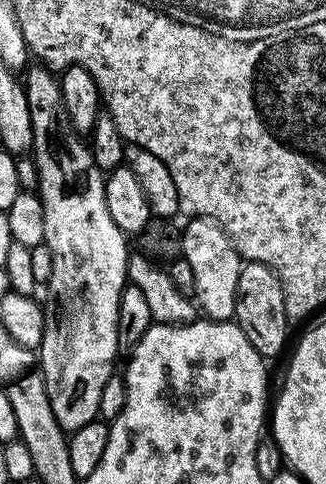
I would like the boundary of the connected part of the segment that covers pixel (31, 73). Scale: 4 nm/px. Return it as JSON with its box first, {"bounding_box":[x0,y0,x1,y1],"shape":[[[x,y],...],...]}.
{"bounding_box":[23,64,130,432],"shape":[[[32,64],[27,67],[26,75],[23,79],[24,88],[28,92],[28,103],[30,104],[30,120],[32,121],[32,149],[31,153],[36,160],[38,168],[38,176],[40,177],[39,196],[40,203],[44,209],[46,216],[46,232],[44,233],[44,245],[50,248],[52,259],[54,260],[54,268],[50,280],[46,284],[48,290],[48,302],[44,306],[44,335],[40,341],[38,351],[38,361],[40,364],[40,372],[44,375],[44,383],[46,384],[46,392],[50,400],[50,408],[54,408],[54,416],[58,420],[58,424],[63,426],[65,431],[71,432],[82,428],[82,424],[90,424],[97,421],[100,413],[100,401],[102,400],[102,388],[106,388],[106,380],[110,380],[110,376],[114,373],[112,366],[118,361],[116,353],[116,345],[118,344],[118,308],[120,307],[120,297],[124,291],[126,283],[129,281],[128,276],[128,256],[130,247],[128,247],[129,239],[118,228],[118,224],[114,224],[114,220],[110,220],[110,208],[106,208],[106,192],[104,191],[105,175],[94,164],[94,156],[92,155],[89,143],[85,141],[72,126],[70,116],[66,112],[66,104],[64,97],[60,91],[60,84],[57,75],[53,71],[45,68],[40,64]]]}

